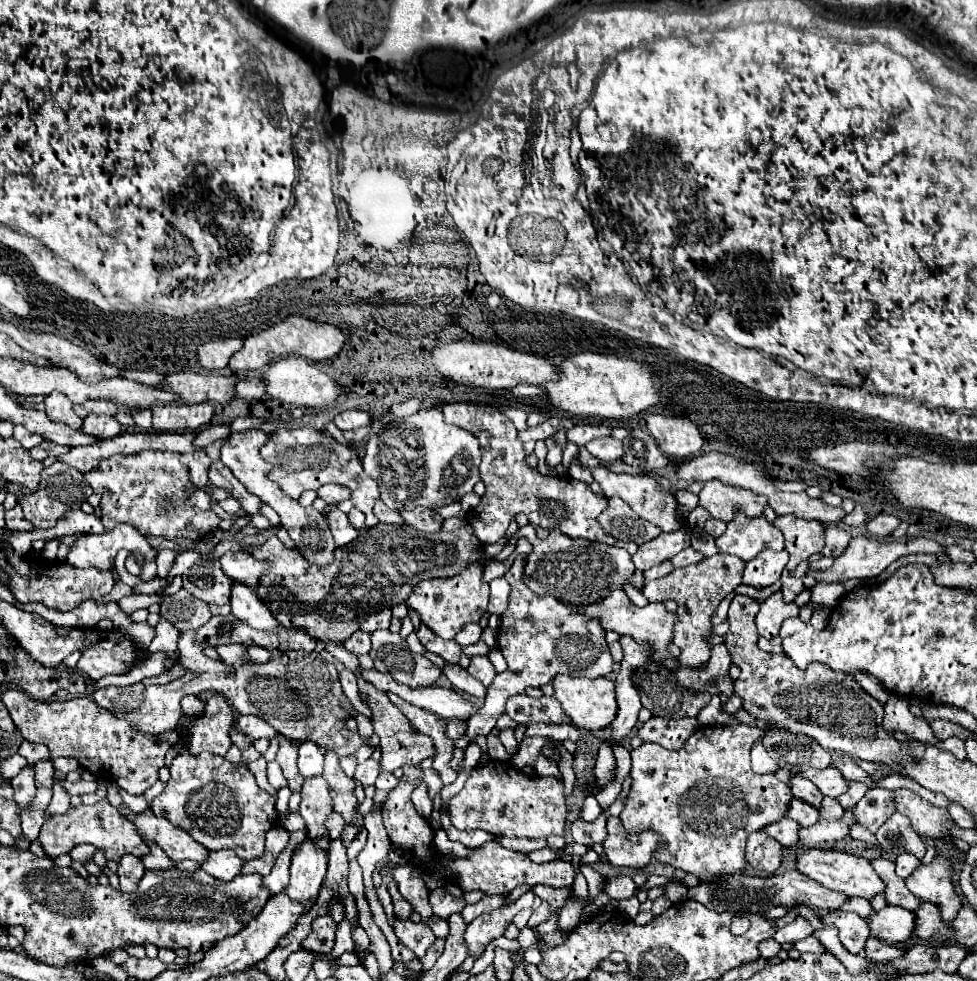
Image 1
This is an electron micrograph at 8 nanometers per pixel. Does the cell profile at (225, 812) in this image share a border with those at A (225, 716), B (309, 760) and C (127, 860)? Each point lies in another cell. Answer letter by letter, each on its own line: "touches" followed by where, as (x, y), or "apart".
A: touches (207, 751)
B: apart
C: apart

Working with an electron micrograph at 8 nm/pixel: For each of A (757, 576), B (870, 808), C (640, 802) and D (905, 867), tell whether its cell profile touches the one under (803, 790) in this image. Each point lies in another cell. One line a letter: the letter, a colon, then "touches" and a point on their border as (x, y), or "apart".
A: apart
B: apart
C: touches (790, 791)
D: apart

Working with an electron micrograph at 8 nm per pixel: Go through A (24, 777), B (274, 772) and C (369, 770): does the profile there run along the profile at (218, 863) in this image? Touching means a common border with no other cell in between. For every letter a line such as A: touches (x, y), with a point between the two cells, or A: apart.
A: apart
B: apart
C: apart

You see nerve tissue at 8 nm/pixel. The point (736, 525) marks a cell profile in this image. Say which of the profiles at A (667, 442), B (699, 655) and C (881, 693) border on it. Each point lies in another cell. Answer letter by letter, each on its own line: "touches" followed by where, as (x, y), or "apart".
A: apart
B: touches (734, 556)
C: apart

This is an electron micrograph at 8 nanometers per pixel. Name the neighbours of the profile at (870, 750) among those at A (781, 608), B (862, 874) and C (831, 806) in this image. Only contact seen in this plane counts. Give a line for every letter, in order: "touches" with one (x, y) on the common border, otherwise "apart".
A: touches (755, 622)
B: apart
C: apart

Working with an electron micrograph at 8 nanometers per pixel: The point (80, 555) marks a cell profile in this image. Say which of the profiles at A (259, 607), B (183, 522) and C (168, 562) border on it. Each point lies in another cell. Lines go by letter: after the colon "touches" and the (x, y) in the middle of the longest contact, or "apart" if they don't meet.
A: apart
B: touches (128, 524)
C: touches (155, 564)

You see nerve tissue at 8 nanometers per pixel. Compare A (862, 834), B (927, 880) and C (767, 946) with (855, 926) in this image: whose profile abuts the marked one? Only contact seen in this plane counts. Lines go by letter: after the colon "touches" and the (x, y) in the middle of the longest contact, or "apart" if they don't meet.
A: apart
B: apart
C: apart

